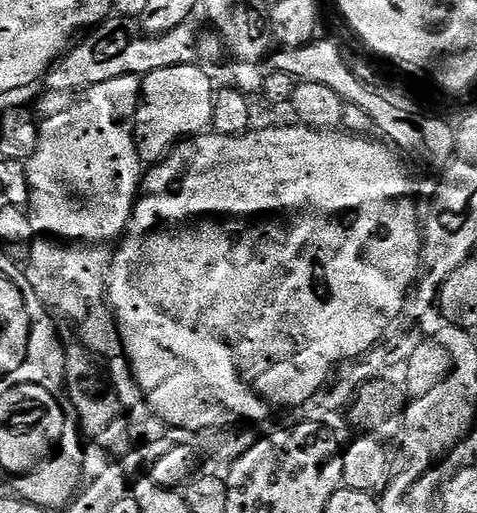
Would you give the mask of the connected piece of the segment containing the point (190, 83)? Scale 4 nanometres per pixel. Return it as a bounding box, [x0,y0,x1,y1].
[133,66,215,164]

